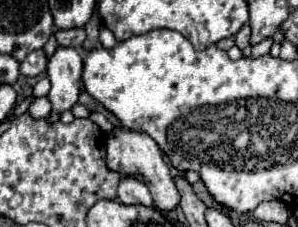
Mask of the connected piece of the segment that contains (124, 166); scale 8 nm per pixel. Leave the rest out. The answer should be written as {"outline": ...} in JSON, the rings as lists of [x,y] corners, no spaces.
{"outline":[[[114,126],[110,134],[106,134],[106,162],[110,170],[120,172],[122,176],[142,176],[144,184],[150,188],[152,198],[154,198],[154,206],[160,210],[172,210],[178,206],[180,202],[180,194],[176,190],[174,178],[170,176],[170,166],[164,162],[162,158],[162,150],[160,146],[146,134],[146,132],[138,132],[138,130],[128,130],[122,126]]]}

